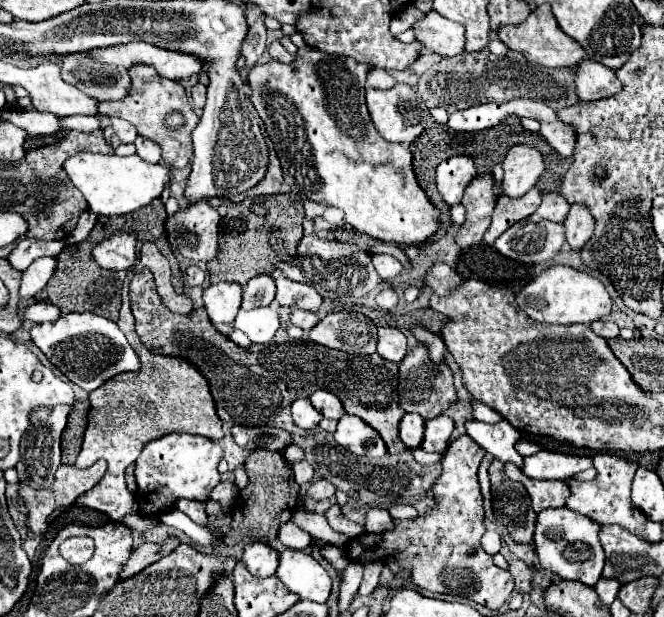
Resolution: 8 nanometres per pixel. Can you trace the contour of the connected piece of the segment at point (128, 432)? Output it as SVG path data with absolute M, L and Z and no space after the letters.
M128 271L124 279L121 291L122 306L116 323L124 331L124 335L126 335L128 343L132 345L132 349L136 351L136 355L140 357L140 371L120 373L114 379L108 379L94 393L90 393L88 427L86 427L86 433L84 433L82 451L80 451L78 459L76 459L76 467L92 465L98 459L108 461L108 469L106 469L106 475L102 477L102 481L98 485L94 485L94 489L90 489L86 495L82 495L82 499L78 499L78 503L74 503L74 505L84 505L84 507L90 507L90 509L102 511L112 521L120 521L124 515L136 513L138 503L134 503L134 495L126 489L124 471L126 471L128 465L132 465L138 459L144 443L148 443L152 439L158 439L158 437L162 437L166 433L198 433L198 435L204 435L208 439L222 439L224 437L222 423L220 423L220 419L216 415L214 399L210 395L206 379L202 379L202 375L198 375L198 371L194 371L194 367L190 363L180 361L180 359L168 359L168 357L162 357L162 355L154 355L140 343L140 339L138 339L138 335L134 331L134 316L132 315L129 300L129 283L134 274L134 271Z

